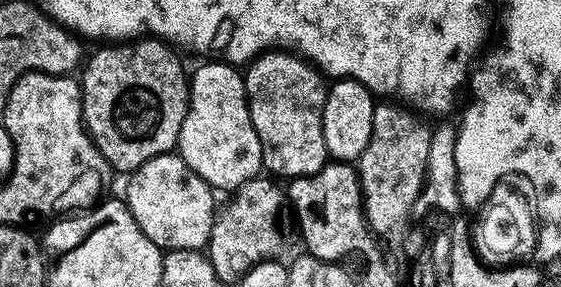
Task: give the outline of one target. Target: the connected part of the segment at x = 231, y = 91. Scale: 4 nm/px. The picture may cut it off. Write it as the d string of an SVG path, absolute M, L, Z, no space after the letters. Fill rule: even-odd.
M209 59L206 62L206 65L199 66L194 73L192 70L189 83L189 110L179 131L176 152L185 160L187 167L191 167L195 175L199 175L199 179L209 184L210 189L234 191L262 172L261 144L259 135L255 135L255 127L251 123L242 70L221 59Z

